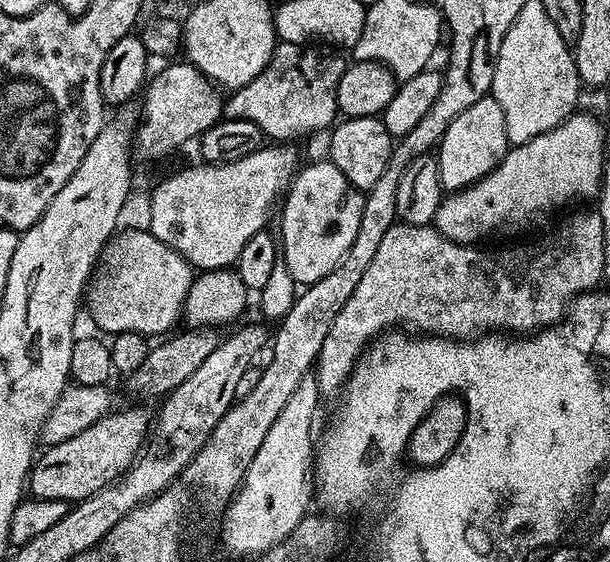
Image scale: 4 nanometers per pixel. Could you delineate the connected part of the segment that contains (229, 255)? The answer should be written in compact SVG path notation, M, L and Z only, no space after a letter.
M264 146L258 148L253 154L249 154L245 158L241 158L237 162L229 162L228 164L204 164L196 163L196 168L183 168L180 172L173 176L167 177L161 184L157 185L151 192L151 224L149 231L153 233L161 242L165 242L165 246L169 246L173 250L177 250L177 254L184 256L192 269L195 270L210 270L212 268L231 268L236 263L241 254L241 246L245 246L245 242L249 242L249 238L253 238L253 234L264 231L268 227L267 219L276 211L277 205L280 203L281 197L286 193L296 171L297 163L295 164L295 152L289 148L291 146L273 146L270 148Z

